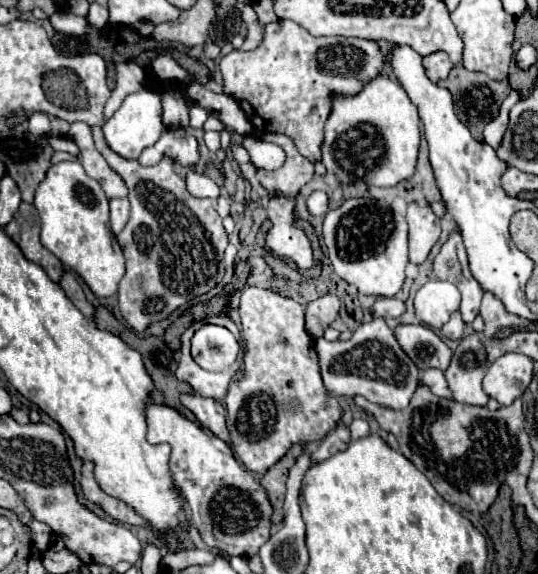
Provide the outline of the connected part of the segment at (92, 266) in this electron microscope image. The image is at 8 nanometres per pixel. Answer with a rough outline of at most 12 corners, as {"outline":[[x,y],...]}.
{"outline":[[72,160],[36,188],[42,244],[96,298],[124,256],[108,198]]}

